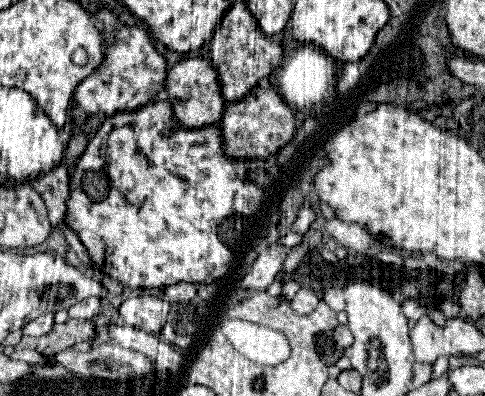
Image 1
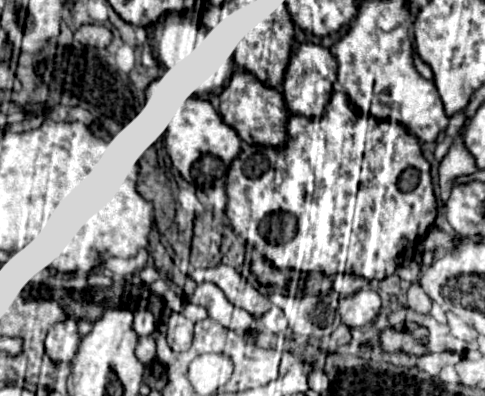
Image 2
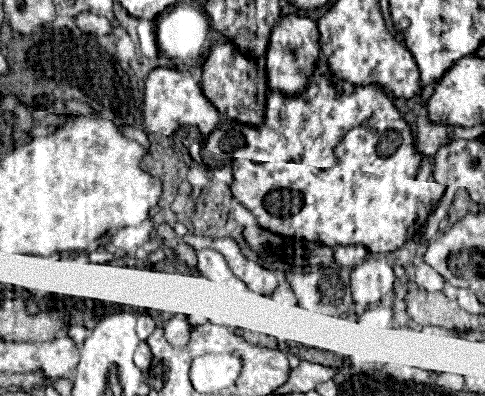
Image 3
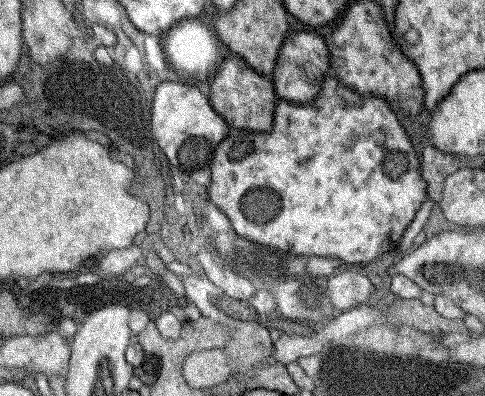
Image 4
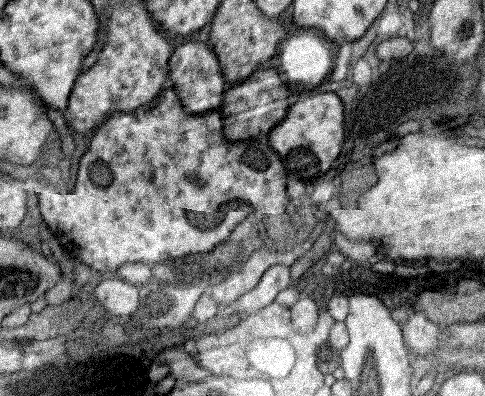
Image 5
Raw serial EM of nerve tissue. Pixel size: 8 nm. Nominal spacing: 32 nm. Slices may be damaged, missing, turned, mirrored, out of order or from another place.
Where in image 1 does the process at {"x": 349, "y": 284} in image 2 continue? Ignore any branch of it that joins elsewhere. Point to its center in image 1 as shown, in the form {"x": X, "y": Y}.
{"x": 185, "y": 292}

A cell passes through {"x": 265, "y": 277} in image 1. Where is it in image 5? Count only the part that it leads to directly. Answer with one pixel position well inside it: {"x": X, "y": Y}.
{"x": 277, "y": 278}

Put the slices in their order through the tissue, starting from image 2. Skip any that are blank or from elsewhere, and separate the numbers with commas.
2, 5, 3, 4, 1

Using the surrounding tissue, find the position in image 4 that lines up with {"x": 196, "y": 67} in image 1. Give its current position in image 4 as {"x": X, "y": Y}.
{"x": 302, "y": 42}

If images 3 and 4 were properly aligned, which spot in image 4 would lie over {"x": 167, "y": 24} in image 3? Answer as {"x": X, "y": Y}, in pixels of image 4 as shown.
{"x": 174, "y": 38}

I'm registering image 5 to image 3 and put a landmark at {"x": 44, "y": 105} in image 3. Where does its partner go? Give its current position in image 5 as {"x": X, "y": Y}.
{"x": 442, "y": 125}

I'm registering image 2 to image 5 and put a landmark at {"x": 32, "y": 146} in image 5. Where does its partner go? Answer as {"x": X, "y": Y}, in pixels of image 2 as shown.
{"x": 477, "y": 152}

